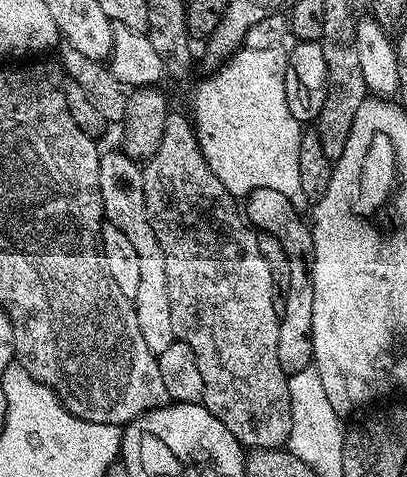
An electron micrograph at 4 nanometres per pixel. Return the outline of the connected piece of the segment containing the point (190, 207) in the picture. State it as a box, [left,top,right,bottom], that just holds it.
[143,114,291,448]

